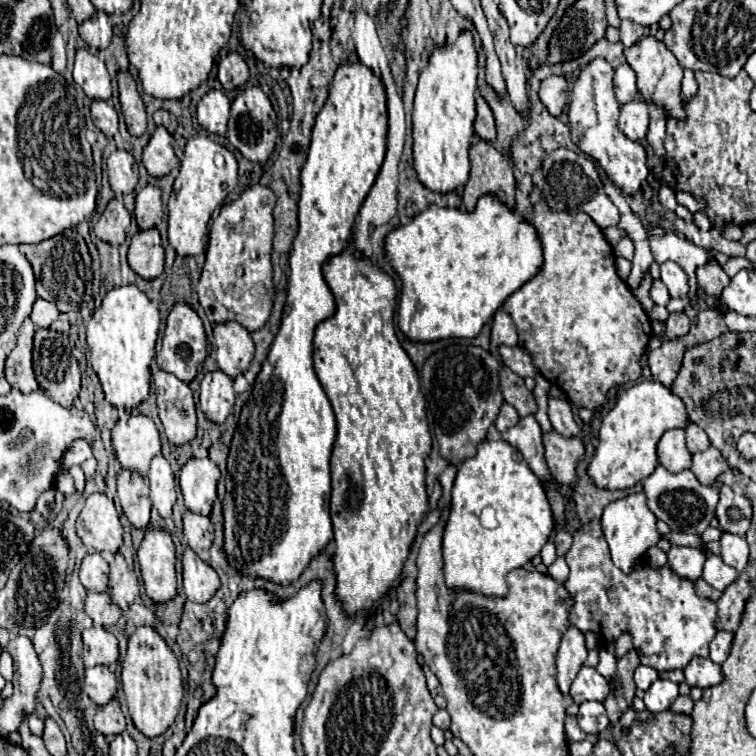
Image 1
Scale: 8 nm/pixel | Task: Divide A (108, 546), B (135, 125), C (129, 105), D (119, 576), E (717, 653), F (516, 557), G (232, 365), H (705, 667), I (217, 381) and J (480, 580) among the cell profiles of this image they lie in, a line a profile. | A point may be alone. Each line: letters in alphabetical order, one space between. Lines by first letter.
A
B C
D
E
F J
G
H
I

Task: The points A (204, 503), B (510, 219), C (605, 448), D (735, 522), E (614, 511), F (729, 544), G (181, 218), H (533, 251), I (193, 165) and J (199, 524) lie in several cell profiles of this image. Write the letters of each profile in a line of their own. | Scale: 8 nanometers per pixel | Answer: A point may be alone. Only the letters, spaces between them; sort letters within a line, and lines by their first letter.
A
B H
C
D
E
F
G I
J

